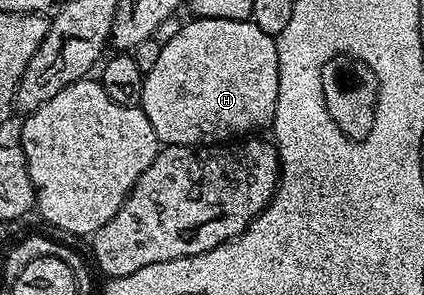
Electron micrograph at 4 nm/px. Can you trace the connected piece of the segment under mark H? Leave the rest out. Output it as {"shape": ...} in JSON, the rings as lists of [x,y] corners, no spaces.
{"shape":[[[190,19],[183,24],[178,35],[173,36],[168,43],[162,45],[160,59],[152,66],[142,78],[142,99],[140,108],[144,115],[148,115],[148,123],[152,123],[152,131],[156,131],[159,142],[162,145],[217,145],[229,143],[243,135],[253,134],[271,124],[276,111],[276,99],[278,98],[278,42],[269,37],[260,27],[256,27],[253,21],[237,21],[236,19]]]}

